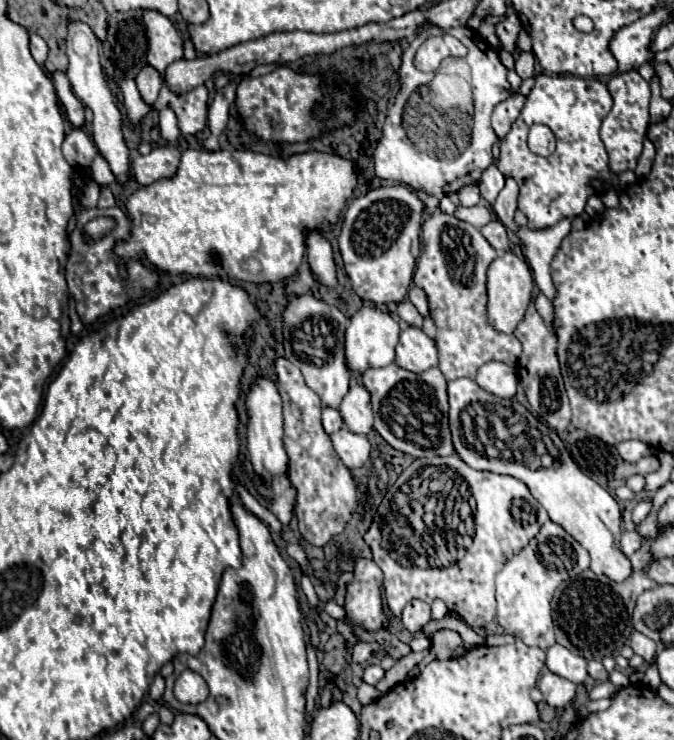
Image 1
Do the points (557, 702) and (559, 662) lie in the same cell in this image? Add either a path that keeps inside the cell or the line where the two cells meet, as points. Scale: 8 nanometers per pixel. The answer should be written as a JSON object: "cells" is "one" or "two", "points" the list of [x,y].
{"cells":"two","points":[[546,669],[577,685]]}

